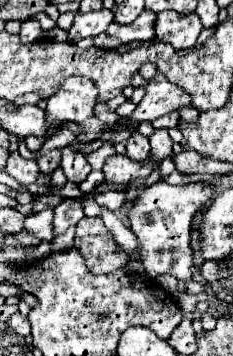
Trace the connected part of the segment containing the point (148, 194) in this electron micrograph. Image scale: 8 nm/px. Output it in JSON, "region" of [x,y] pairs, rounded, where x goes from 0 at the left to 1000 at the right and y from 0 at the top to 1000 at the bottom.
{"region":[[[700,506],[597,534],[588,556],[554,590],[562,652],[597,674],[588,730],[614,742],[622,764],[648,781],[734,770],[768,792],[828,787],[828,697],[820,697],[820,629],[837,601],[914,562],[931,528],[906,511],[803,517],[803,522],[734,522]]]}

